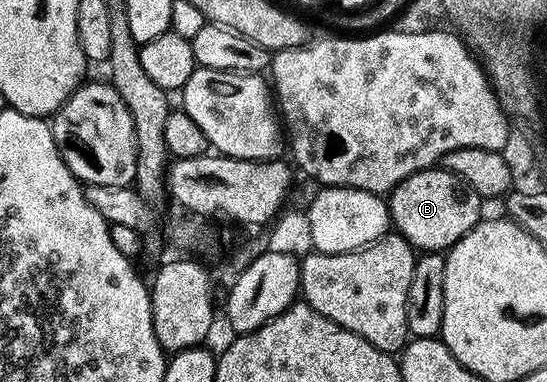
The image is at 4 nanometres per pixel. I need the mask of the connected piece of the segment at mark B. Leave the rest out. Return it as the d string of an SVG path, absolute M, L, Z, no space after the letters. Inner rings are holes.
M423 168L393 187L390 193L391 223L413 248L443 253L453 248L475 224L480 223L480 204L482 197L474 189L462 187L461 181L447 168Z

